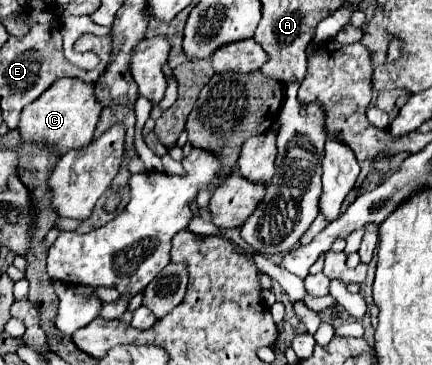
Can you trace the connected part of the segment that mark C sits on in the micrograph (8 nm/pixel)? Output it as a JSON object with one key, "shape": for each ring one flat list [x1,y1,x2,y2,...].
{"shape":[[67,76,59,78,59,82,53,82,51,90,47,90,43,98,37,98,23,108,17,128,23,140,45,142,47,146,55,146,55,150,65,154,73,148,83,148,93,140,101,110,103,108,99,106,99,102,95,102,95,84,79,82,79,78]]}

